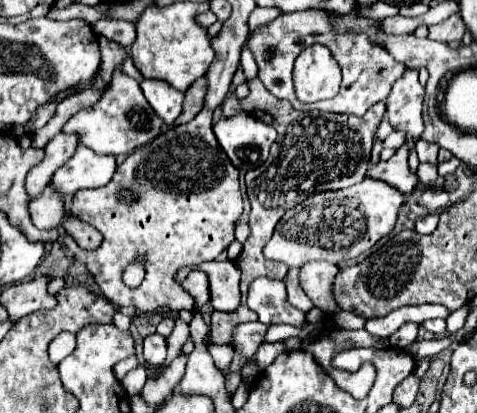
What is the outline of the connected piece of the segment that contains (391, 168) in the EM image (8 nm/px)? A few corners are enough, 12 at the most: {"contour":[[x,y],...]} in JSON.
{"contour":[[408,147],[370,167],[368,175],[410,195],[420,185]]}

